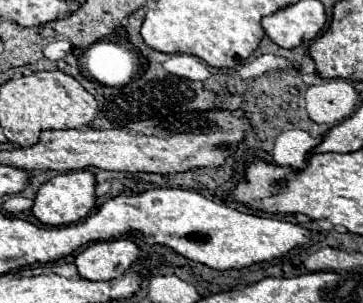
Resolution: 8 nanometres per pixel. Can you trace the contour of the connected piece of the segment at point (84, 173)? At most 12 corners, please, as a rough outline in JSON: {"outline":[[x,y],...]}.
{"outline":[[75,170],[39,188],[43,224],[67,226],[97,202],[95,174]]}

